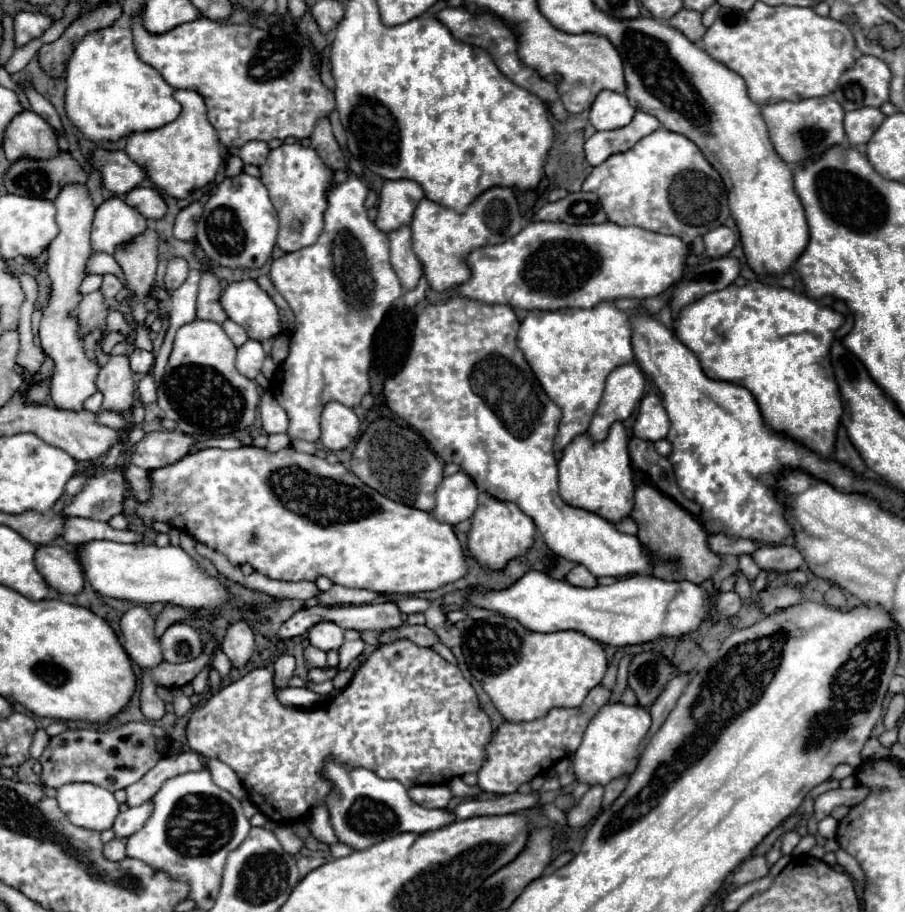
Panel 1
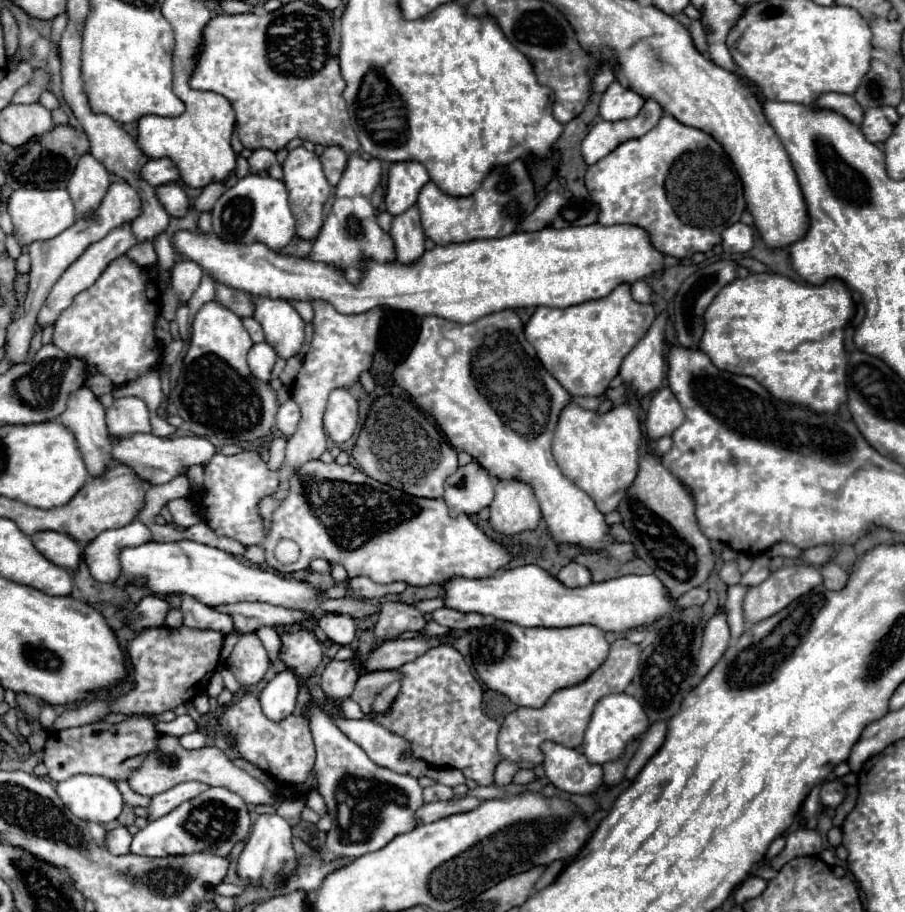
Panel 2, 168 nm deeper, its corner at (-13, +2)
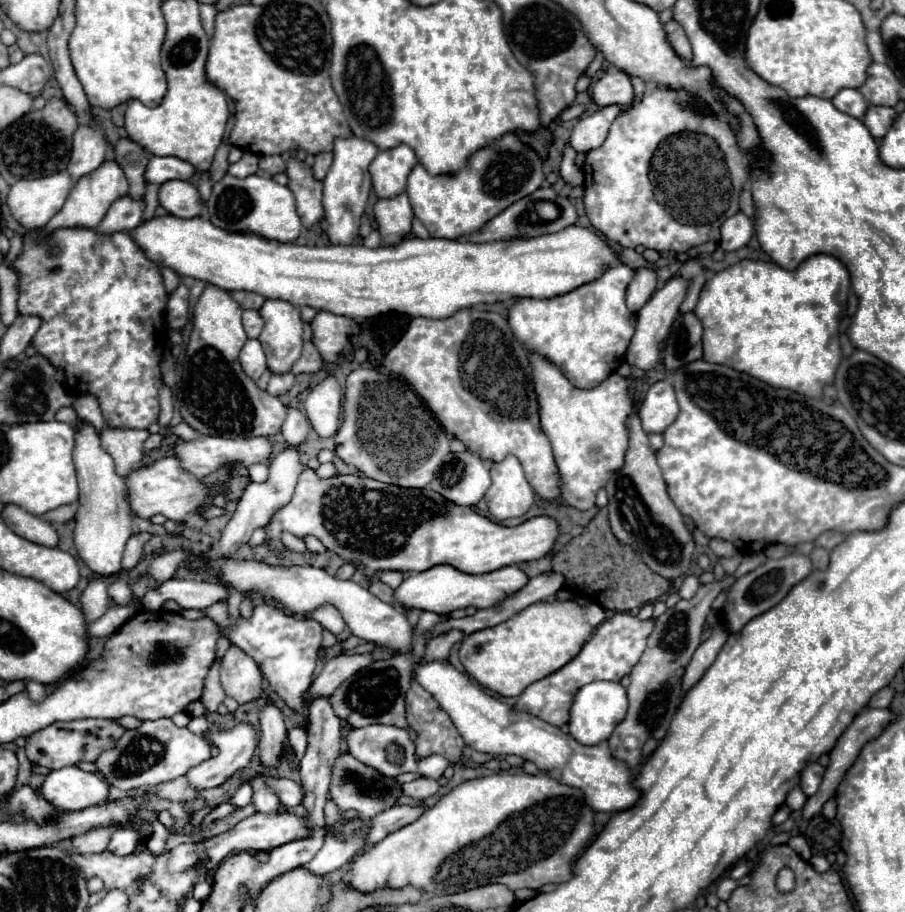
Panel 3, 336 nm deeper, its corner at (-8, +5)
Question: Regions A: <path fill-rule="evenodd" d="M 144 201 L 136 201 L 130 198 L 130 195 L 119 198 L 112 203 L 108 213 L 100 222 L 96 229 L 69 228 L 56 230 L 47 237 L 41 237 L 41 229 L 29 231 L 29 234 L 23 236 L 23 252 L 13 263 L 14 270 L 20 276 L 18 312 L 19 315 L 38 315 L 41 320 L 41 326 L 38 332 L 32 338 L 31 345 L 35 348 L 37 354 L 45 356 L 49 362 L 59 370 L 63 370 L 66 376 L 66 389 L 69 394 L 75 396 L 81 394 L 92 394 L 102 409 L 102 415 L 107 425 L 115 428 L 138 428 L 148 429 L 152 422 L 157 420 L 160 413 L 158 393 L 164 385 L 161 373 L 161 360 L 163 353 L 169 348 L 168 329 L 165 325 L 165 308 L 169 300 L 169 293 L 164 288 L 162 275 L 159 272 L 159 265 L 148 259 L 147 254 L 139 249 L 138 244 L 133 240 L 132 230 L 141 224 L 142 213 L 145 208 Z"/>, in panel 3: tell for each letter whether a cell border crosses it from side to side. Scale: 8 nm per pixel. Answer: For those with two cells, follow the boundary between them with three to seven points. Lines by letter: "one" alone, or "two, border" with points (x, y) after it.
A: two, border (94, 230), (103, 235), (110, 235), (119, 231), (130, 233)

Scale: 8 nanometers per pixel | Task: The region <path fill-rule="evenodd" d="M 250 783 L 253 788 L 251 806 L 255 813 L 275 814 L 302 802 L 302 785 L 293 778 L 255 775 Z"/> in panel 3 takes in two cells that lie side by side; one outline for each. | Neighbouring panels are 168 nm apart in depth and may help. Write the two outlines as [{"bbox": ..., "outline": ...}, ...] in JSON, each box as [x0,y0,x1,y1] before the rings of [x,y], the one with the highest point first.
[{"bbox":[250,775,283,814],"outline":[[[255,775],[250,783],[253,788],[251,806],[255,813],[275,814],[283,810],[279,798],[268,789],[260,775]]]},{"bbox":[260,775,303,810],"outline":[[[260,775],[263,782],[268,786],[272,793],[276,794],[281,802],[281,807],[285,810],[287,808],[298,806],[302,802],[303,789],[302,785],[296,783],[293,778],[280,778],[266,775]]]}]

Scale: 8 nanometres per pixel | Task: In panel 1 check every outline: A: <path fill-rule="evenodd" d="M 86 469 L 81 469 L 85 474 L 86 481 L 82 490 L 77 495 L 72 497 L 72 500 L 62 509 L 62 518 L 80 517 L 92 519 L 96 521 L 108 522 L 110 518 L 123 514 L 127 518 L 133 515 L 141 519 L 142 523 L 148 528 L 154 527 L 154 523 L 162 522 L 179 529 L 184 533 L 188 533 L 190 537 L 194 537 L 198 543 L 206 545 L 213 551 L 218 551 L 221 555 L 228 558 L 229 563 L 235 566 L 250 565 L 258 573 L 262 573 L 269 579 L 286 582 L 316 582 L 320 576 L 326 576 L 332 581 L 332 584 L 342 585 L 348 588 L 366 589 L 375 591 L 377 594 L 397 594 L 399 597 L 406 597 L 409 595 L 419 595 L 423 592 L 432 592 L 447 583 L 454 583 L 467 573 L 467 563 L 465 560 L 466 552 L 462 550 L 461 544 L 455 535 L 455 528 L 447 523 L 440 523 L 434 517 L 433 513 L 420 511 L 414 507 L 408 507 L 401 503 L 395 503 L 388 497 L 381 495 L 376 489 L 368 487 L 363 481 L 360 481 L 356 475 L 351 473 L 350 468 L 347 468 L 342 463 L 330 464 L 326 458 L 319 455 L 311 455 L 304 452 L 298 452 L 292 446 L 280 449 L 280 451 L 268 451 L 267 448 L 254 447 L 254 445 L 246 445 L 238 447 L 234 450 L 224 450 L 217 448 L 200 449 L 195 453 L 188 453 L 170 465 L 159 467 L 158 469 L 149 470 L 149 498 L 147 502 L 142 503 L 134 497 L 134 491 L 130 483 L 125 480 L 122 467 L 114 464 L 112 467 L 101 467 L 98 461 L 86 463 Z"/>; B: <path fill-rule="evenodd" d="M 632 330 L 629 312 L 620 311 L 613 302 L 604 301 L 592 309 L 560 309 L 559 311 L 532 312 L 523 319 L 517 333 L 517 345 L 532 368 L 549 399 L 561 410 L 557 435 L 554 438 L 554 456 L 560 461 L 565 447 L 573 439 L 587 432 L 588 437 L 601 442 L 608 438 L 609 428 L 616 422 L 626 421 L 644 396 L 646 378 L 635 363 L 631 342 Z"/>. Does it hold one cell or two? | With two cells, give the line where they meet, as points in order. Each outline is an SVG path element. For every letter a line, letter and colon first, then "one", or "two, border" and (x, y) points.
A: two, border (126, 481), (124, 483), (122, 513)
B: two, border (634, 362), (618, 366), (606, 378), (601, 398), (586, 427), (587, 431)

